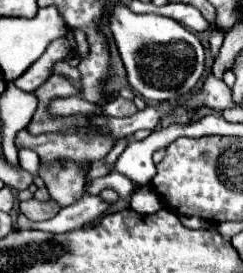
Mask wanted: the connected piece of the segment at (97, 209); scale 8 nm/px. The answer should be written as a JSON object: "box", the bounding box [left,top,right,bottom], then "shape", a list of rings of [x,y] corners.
{"box":[17,194,109,234],"shape":[[[83,194],[73,206],[63,208],[57,218],[45,220],[45,222],[31,222],[27,220],[23,214],[19,214],[17,218],[17,226],[21,230],[25,228],[33,228],[33,230],[47,230],[51,234],[63,234],[67,230],[75,230],[75,228],[83,228],[89,226],[95,218],[99,218],[105,210],[109,208],[109,202],[105,202],[101,196],[91,196],[91,194]]]}

